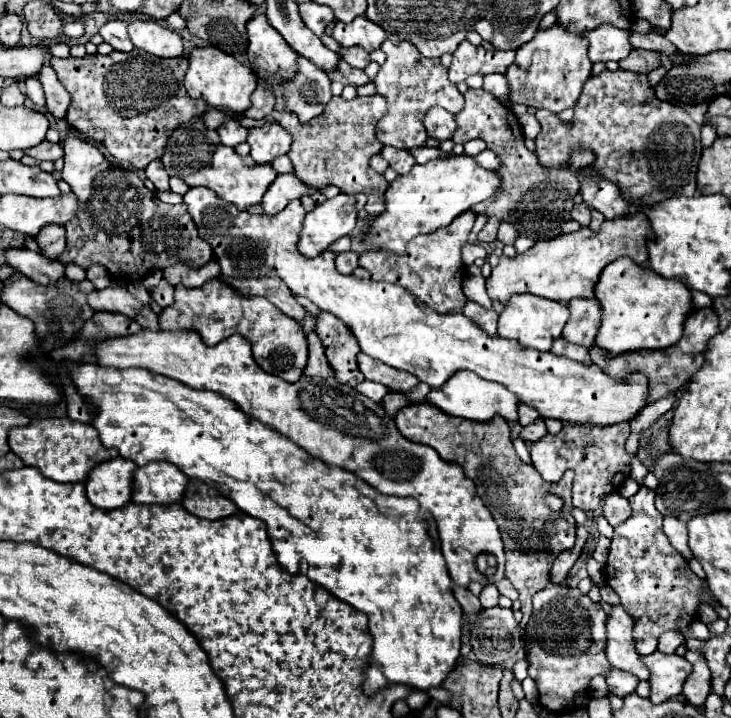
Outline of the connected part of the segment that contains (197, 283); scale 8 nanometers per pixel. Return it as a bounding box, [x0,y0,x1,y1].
[163,261,221,287]

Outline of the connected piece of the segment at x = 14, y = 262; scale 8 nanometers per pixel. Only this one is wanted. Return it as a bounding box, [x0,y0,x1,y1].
[7,249,65,285]

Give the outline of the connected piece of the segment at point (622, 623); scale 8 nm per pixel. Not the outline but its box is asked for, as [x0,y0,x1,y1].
[607,605,651,681]

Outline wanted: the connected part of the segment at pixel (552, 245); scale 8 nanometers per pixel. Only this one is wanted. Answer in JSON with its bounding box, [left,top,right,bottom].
[485,213,651,305]

